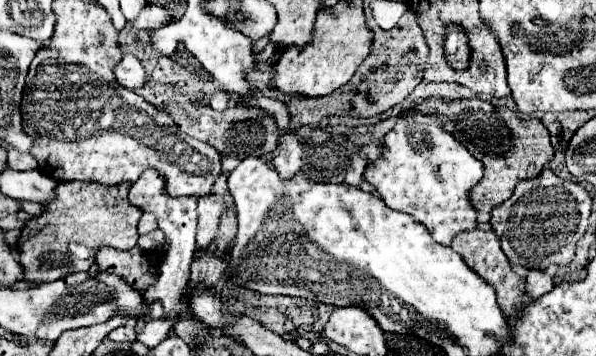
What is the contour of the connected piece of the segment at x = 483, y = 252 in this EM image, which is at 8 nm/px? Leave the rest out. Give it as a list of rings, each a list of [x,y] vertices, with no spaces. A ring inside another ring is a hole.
[[[471,229],[471,231],[457,233],[457,235],[453,237],[453,241],[451,241],[451,249],[457,251],[477,275],[481,275],[489,285],[495,287],[495,291],[497,291],[497,303],[499,303],[499,307],[503,309],[503,313],[505,313],[509,319],[515,317],[517,311],[523,309],[521,295],[523,295],[523,291],[525,291],[525,279],[521,279],[521,277],[511,269],[505,253],[501,251],[499,237],[495,237],[495,233],[491,233],[491,231],[481,231],[481,229]]]

